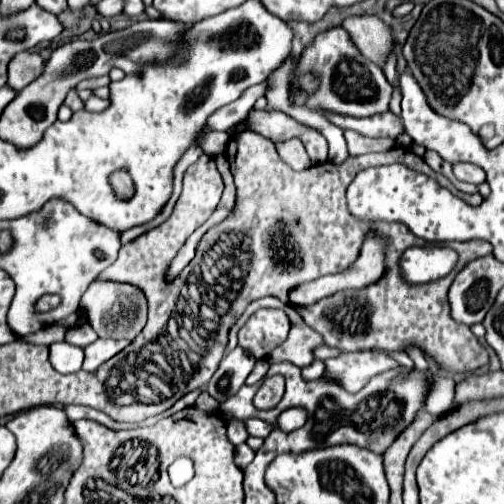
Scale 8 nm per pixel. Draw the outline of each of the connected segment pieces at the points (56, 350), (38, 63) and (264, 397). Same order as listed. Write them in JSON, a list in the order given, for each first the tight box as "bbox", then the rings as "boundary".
[{"bbox":[49,341,83,375],"boundary":[[[63,341],[63,343],[49,345],[49,351],[51,351],[53,367],[63,375],[77,373],[83,365],[83,349],[81,347],[75,347],[75,345]]]},{"bbox":[7,51,43,93],"boundary":[[[23,51],[15,55],[9,63],[9,81],[7,85],[19,93],[23,87],[33,83],[41,73],[43,73],[43,59],[39,53],[33,51]]]},{"bbox":[255,375,285,409],"boundary":[[[281,375],[265,379],[261,389],[255,395],[255,407],[257,409],[273,409],[281,401],[283,391],[285,391],[285,379]]]}]

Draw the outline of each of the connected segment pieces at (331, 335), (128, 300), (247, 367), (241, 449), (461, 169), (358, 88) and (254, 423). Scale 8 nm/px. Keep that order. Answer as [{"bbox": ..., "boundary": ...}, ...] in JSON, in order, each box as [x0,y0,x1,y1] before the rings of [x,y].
[{"bbox":[297,259,489,371],"boundary":[[[391,259],[391,267],[387,267],[381,283],[359,291],[341,291],[315,305],[297,307],[297,311],[309,327],[321,331],[329,347],[341,351],[365,351],[373,347],[401,351],[407,343],[413,343],[449,371],[471,371],[489,363],[489,357],[470,327],[451,319],[448,291],[453,279],[455,275],[425,285],[403,283],[403,275],[399,275],[399,259]]]},{"bbox":[79,281,147,341],"boundary":[[[93,281],[81,297],[79,311],[99,337],[133,341],[147,323],[147,301],[145,301],[143,293],[137,287],[125,285],[125,283]]]},{"bbox":[207,345,257,403],"boundary":[[[237,345],[233,351],[229,351],[223,357],[223,361],[219,363],[219,369],[211,377],[207,385],[209,395],[219,403],[227,401],[245,385],[245,379],[253,371],[255,361],[257,359],[249,351],[243,351],[243,347]]]},{"bbox":[235,443,255,465],"boundary":[[[247,443],[239,445],[237,451],[235,451],[235,463],[237,463],[237,465],[249,465],[253,457],[255,457],[255,451],[253,451]]]},{"bbox":[453,163,485,185],"boundary":[[[453,163],[453,175],[459,181],[467,181],[473,185],[479,185],[485,181],[485,171],[473,163]]]},{"bbox":[289,27,391,117],"boundary":[[[343,27],[327,29],[303,49],[297,60],[297,73],[314,73],[319,77],[319,88],[314,95],[307,97],[304,92],[293,86],[289,91],[291,103],[299,107],[313,109],[321,115],[327,115],[335,111],[335,115],[351,115],[351,117],[367,117],[381,111],[387,111],[391,101],[391,83],[387,83],[387,77],[383,71],[365,59],[357,45],[353,43],[351,35]]]},{"bbox":[245,419,271,437],"boundary":[[[247,419],[245,421],[249,435],[257,435],[257,437],[267,437],[271,433],[271,423],[265,423],[261,419]]]}]

